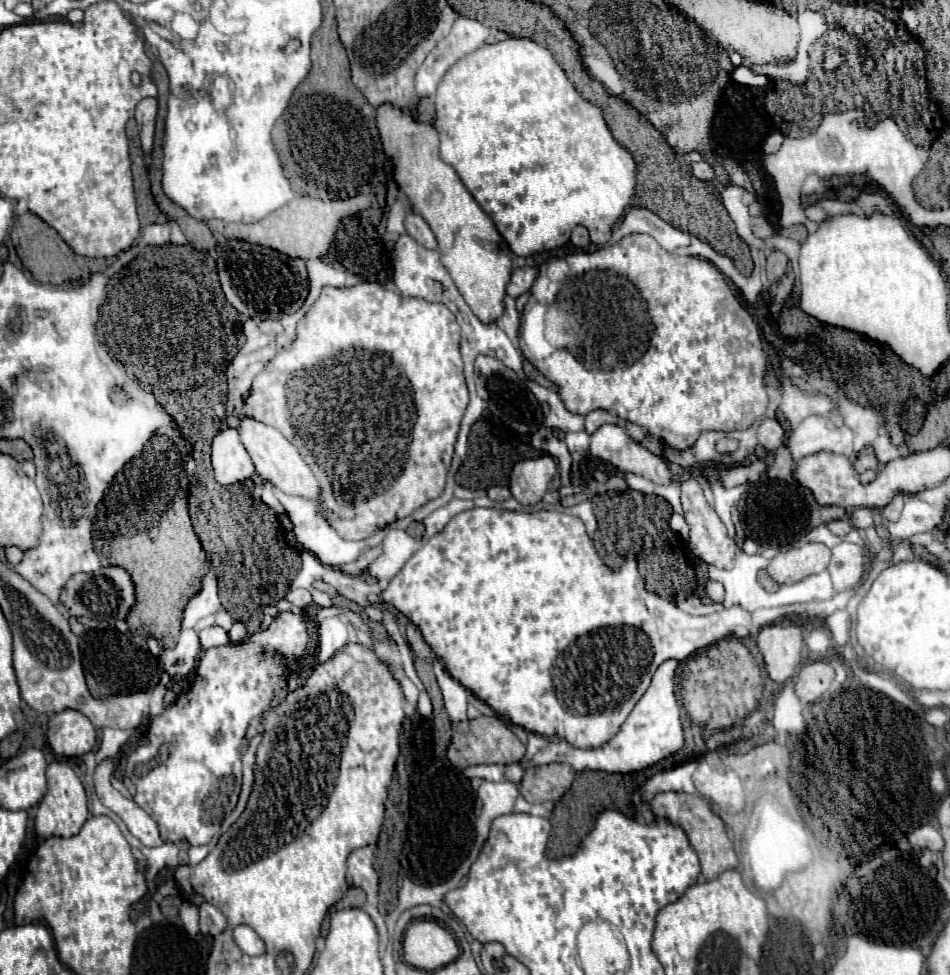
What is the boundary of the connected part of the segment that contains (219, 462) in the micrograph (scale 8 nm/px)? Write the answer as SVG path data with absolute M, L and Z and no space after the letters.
M226 425L222 431L216 433L212 443L212 467L214 467L214 477L220 485L252 477L254 465L240 441L238 429Z

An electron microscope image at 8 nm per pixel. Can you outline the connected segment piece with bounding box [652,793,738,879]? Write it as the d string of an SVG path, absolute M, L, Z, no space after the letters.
M658 793L652 799L652 813L658 819L668 819L672 825L678 825L684 829L692 849L698 853L702 875L706 879L716 879L722 871L734 869L738 865L738 857L734 853L734 845L726 835L726 827L722 819L712 813L710 801L704 797L692 797L690 793Z

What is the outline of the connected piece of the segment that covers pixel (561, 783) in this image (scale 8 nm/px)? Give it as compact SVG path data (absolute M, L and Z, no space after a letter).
M566 763L528 767L518 791L528 801L558 801L572 785L574 769Z

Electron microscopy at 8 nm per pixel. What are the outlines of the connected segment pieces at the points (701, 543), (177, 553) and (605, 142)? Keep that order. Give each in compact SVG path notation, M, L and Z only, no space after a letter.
M670 463L672 473L678 477L680 485L682 485L682 507L684 507L684 517L690 525L690 537L688 537L688 547L690 551L700 557L702 561L706 561L708 565L716 565L716 567L732 567L734 563L734 555L736 555L736 543L728 537L724 523L720 521L720 517L716 515L716 511L708 505L708 501L704 499L702 493L702 485L692 477L692 473L676 463Z
M178 445L146 447L140 455L124 465L124 479L118 479L118 475L114 477L114 489L110 493L106 491L110 499L102 499L102 503L98 503L98 515L92 527L94 551L104 555L110 565L126 569L132 577L136 589L136 605L126 617L130 633L134 637L154 637L166 649L176 645L182 627L184 607L200 591L204 571L208 569L206 553L200 545L198 535L192 529L192 521L188 515L188 477L184 467L176 467L176 463L182 463L182 457L178 455Z
M510 37L506 41L484 45L476 51L472 51L470 55L456 61L444 73L444 77L442 77L442 81L436 89L436 95L434 95L434 107L436 107L434 125L436 125L436 131L440 135L440 157L448 165L454 167L454 171L458 173L458 177L462 179L466 189L472 193L472 197L478 201L478 205L492 217L496 229L508 241L510 249L516 255L528 257L532 253L552 251L556 247L562 247L564 243L568 243L570 231L576 225L584 225L590 231L592 243L606 245L606 229L612 229L612 225L622 217L624 209L630 203L630 197L636 191L636 163L634 163L632 155L620 143L616 143L616 139L612 137L612 133L606 127L606 121L602 117L602 111L596 105L592 105L592 103L588 103L580 97L580 93L568 81L562 67L554 61L554 57L550 55L550 51L546 47L534 43L532 39L514 39L514 37Z

